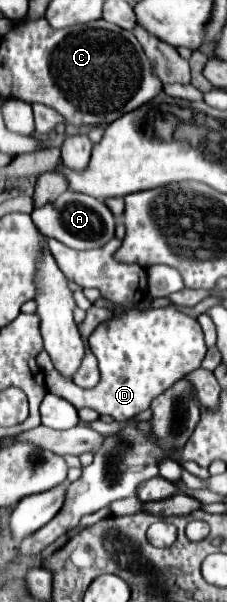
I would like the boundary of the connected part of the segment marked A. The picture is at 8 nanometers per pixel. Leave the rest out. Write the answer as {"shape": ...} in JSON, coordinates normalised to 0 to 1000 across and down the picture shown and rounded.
{"shape":[[[304,316],[278,319],[242,336],[181,342],[172,349],[145,349],[137,362],[189,392],[242,395],[286,409],[339,412],[339,415],[436,412],[507,392],[507,362],[489,349],[463,342],[463,336],[374,322],[330,322]]]}

